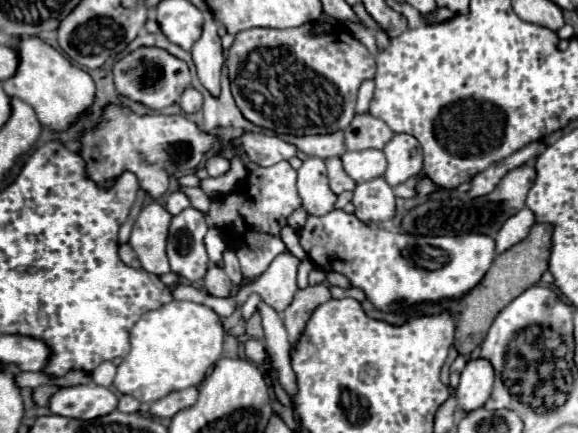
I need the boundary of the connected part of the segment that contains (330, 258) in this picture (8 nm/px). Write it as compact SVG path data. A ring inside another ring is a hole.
M337 209L321 217L309 217L305 227L299 231L299 239L315 265L325 271L343 273L351 285L363 289L365 297L381 311L397 309L401 299L407 305L459 299L483 279L495 259L495 241L489 235L467 233L455 237L413 239L413 235L399 231L373 229L355 215L347 215Z

